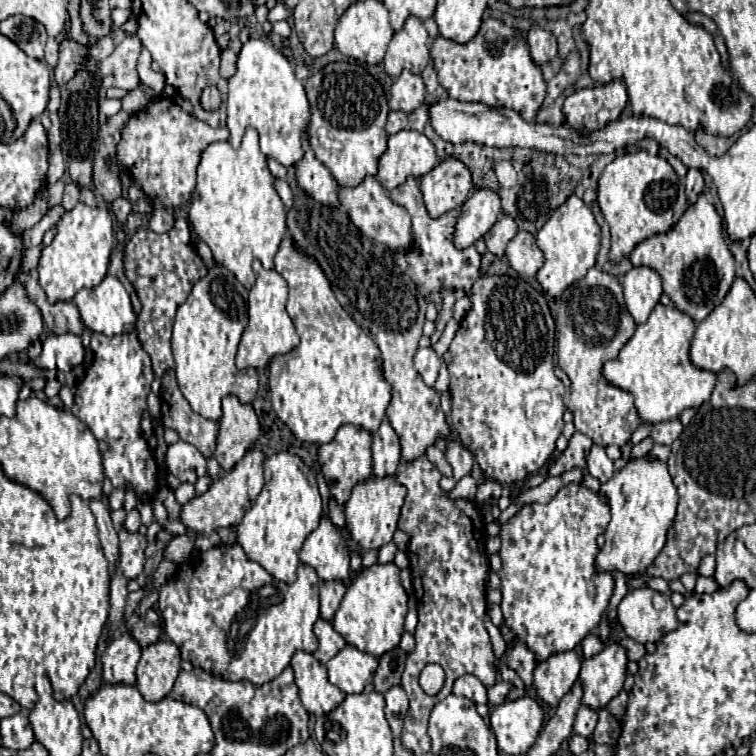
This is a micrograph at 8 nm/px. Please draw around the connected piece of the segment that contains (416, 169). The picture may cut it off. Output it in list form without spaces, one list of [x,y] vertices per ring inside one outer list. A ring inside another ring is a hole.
[[[400,130],[388,136],[388,148],[378,160],[376,178],[386,190],[394,190],[408,176],[420,178],[438,164],[434,144],[418,130]]]

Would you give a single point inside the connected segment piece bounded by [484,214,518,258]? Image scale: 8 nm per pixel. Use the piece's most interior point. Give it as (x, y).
(505, 229)

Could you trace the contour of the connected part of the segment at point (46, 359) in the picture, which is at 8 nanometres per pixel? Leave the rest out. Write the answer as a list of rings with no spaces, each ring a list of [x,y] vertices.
[[[60,334],[48,336],[44,340],[44,352],[34,364],[38,368],[58,368],[68,372],[70,368],[82,364],[84,360],[84,344],[78,334]]]

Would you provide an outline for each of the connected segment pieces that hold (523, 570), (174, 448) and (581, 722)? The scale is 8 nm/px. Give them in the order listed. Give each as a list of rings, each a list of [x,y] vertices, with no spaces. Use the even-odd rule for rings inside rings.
[[[568,484],[558,490],[558,494],[548,504],[524,504],[520,510],[502,526],[502,570],[500,590],[502,590],[502,614],[504,622],[514,630],[516,638],[524,642],[542,662],[550,654],[574,650],[580,640],[590,634],[602,620],[602,614],[608,610],[608,600],[612,588],[608,588],[610,574],[596,568],[598,544],[596,538],[606,530],[610,522],[610,506],[602,494],[592,492],[590,488],[578,484]]]
[[[174,442],[166,450],[168,470],[182,482],[196,482],[206,474],[206,458],[188,442]]]
[[[580,706],[576,720],[574,720],[574,732],[588,738],[598,722],[598,710],[590,710],[590,706]]]

